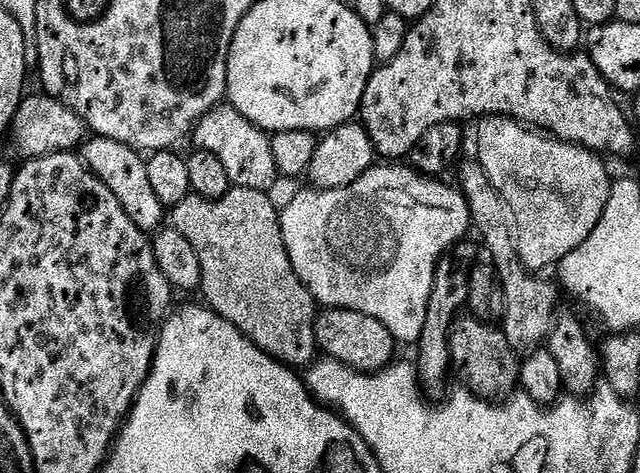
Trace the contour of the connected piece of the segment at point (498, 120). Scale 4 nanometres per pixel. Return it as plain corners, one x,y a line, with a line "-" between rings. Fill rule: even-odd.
491,115
481,118
478,125
478,154
476,160
488,179
494,185
494,192
506,200
508,208
514,212
514,237
512,245
521,264
530,271
542,271
549,265
557,266
576,247
592,235
596,223
610,198
612,176
606,170
601,156
583,149
581,145
571,145
538,131
531,131
525,124
509,117

